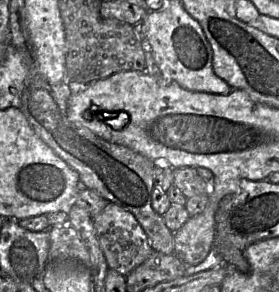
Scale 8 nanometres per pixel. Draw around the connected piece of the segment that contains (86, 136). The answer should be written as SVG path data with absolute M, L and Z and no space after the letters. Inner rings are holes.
M33 63L24 80L20 110L37 136L78 173L81 188L93 190L109 203L132 213L148 236L153 251L173 254L174 233L151 205L154 161L127 147L100 139L86 128L73 127L66 116L70 96L71 88L67 82L50 83Z

